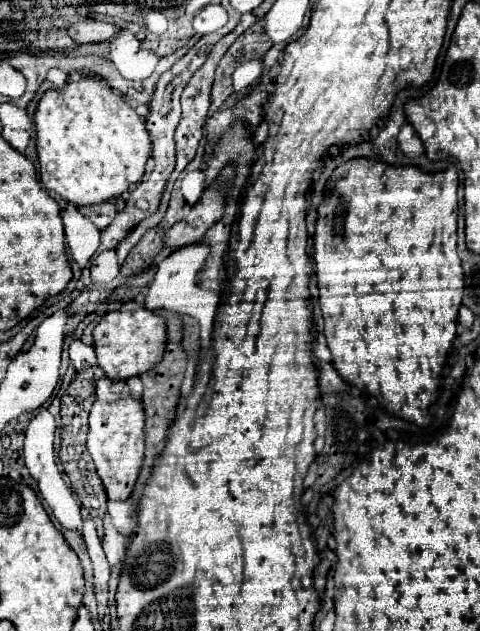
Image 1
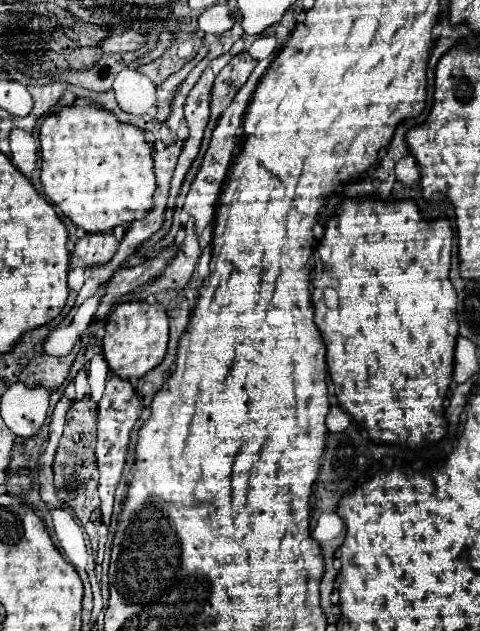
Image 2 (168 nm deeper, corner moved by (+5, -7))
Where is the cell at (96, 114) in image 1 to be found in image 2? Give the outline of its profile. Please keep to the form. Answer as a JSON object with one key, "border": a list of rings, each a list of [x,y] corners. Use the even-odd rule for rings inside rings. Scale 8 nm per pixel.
{"border":[[[92,105],[62,107],[58,113],[44,119],[40,129],[42,151],[42,187],[50,201],[80,229],[86,233],[108,233],[114,227],[128,227],[132,221],[144,219],[154,207],[152,195],[156,189],[152,149],[144,141],[144,133],[116,119],[106,109]]]}

